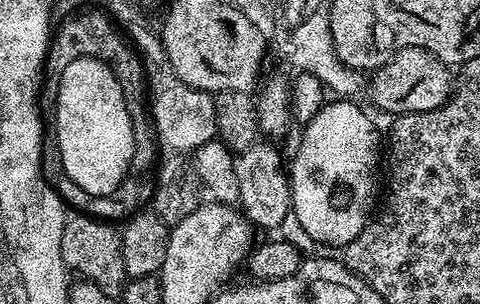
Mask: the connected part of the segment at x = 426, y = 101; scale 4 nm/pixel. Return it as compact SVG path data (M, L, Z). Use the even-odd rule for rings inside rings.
M415 47L408 49L400 49L395 51L393 55L387 58L381 67L373 72L372 78L368 83L368 95L374 98L374 103L382 111L387 111L390 117L399 115L411 115L412 113L420 113L421 111L431 111L440 105L444 105L450 100L452 94L452 71L445 63L441 63L439 59L432 53L421 51Z

